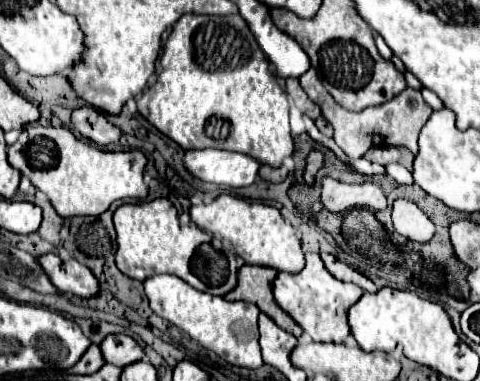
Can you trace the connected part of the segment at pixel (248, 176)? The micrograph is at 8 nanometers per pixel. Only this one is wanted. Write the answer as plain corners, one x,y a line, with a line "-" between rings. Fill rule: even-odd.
201,149
183,153
185,169
205,181
227,187
245,187
257,179
259,163
243,153
221,151
221,149

